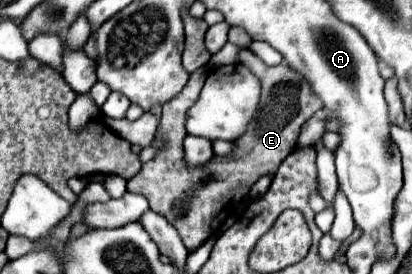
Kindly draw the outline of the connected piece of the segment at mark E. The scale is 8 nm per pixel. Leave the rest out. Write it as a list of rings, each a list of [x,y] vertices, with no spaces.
[[[243,49],[239,59],[261,79],[263,93],[255,117],[257,125],[249,125],[247,133],[237,139],[237,153],[233,153],[233,157],[213,157],[213,161],[201,169],[185,169],[185,163],[181,161],[183,140],[187,135],[186,112],[197,101],[207,76],[205,67],[202,67],[190,74],[187,85],[177,97],[163,105],[163,117],[157,129],[157,135],[165,139],[163,151],[159,151],[155,159],[147,161],[141,171],[127,181],[127,191],[147,197],[151,211],[163,215],[179,231],[179,237],[189,251],[195,251],[213,231],[221,227],[229,213],[229,205],[235,201],[235,189],[243,189],[245,197],[259,177],[277,173],[281,161],[297,149],[301,125],[323,107],[323,101],[311,91],[307,79],[287,63],[269,67],[251,49]]]

